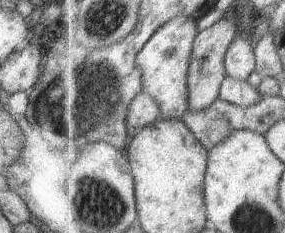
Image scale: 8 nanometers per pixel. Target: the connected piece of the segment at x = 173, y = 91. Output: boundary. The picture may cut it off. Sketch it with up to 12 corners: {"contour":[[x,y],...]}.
{"contour":[[177,16],[140,52],[163,117],[190,111],[197,20]]}

